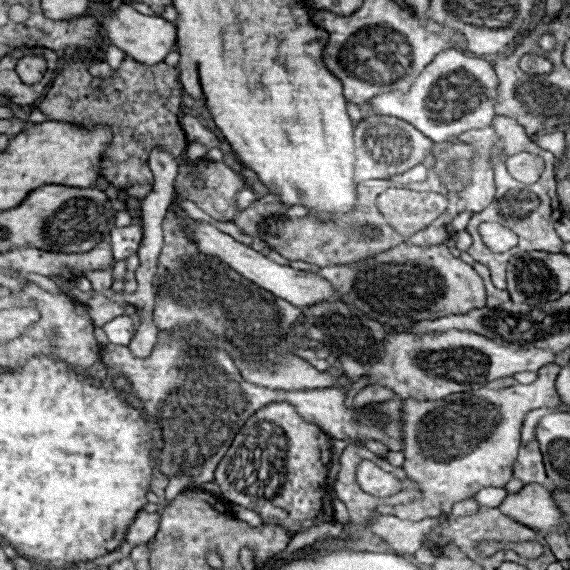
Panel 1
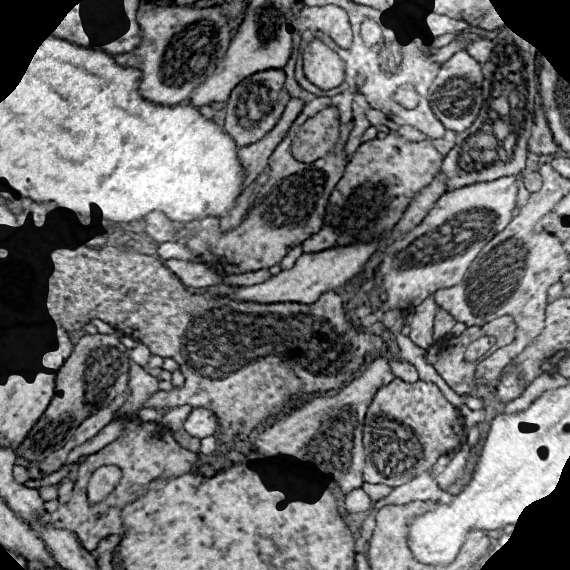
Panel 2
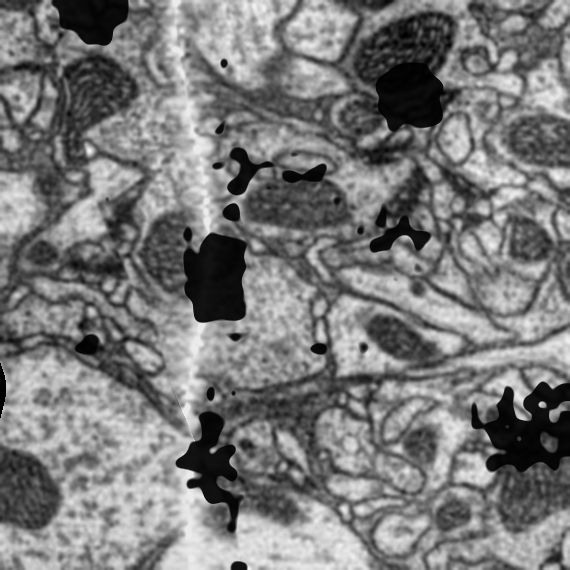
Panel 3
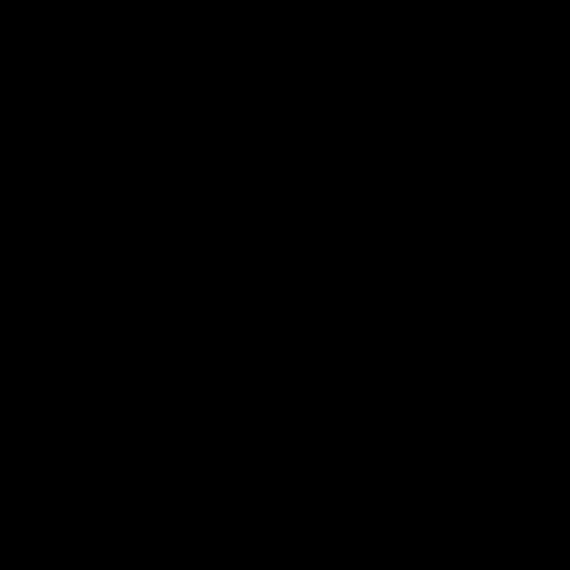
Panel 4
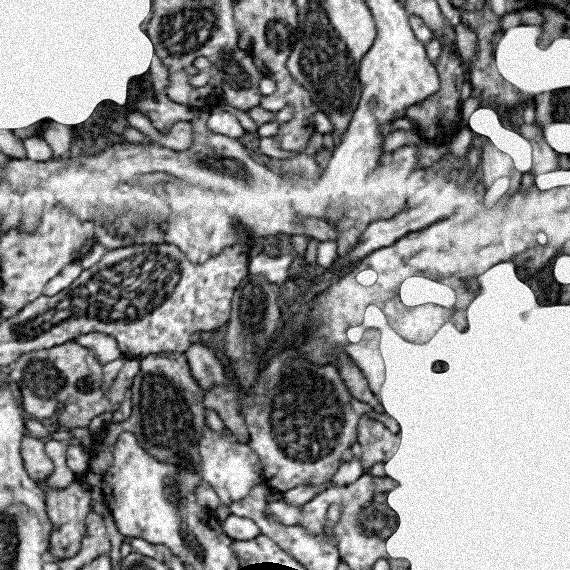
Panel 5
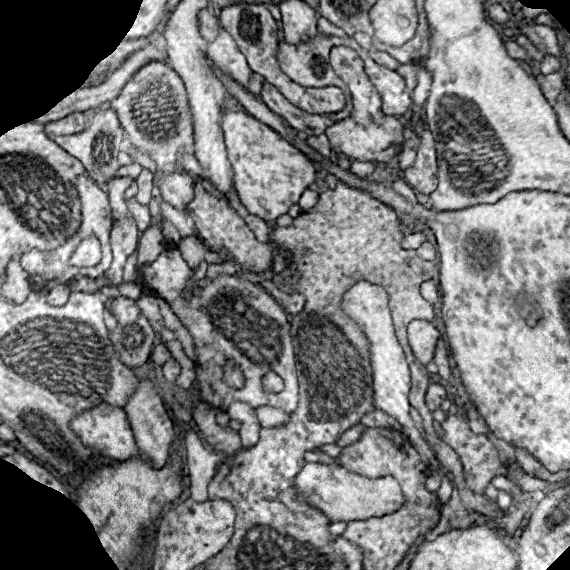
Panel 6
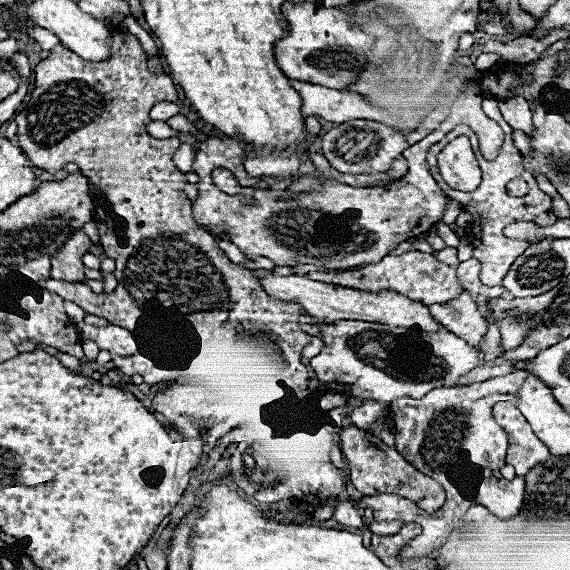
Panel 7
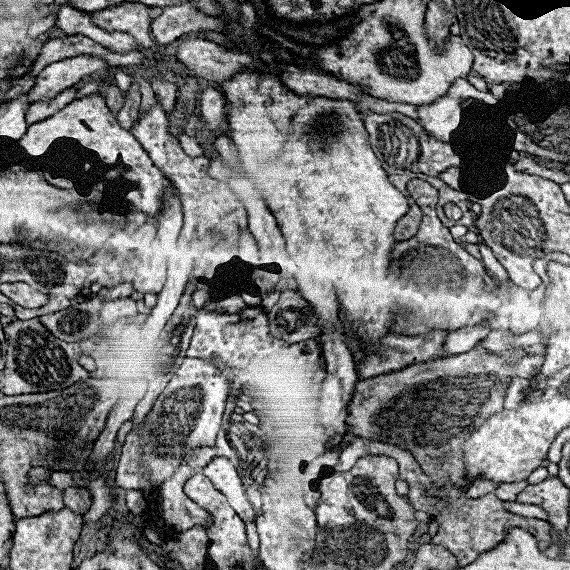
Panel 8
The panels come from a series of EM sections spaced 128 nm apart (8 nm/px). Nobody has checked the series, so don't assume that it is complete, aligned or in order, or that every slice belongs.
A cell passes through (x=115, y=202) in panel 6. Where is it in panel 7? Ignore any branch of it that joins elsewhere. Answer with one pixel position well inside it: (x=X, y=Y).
(x=523, y=230)

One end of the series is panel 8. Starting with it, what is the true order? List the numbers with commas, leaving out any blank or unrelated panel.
8, 5, 1, 2, 7, 3, 6

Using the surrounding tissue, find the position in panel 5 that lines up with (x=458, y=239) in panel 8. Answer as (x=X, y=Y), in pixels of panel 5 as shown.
(x=350, y=456)

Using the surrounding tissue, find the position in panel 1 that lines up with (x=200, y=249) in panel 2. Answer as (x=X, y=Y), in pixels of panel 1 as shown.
(x=249, y=198)

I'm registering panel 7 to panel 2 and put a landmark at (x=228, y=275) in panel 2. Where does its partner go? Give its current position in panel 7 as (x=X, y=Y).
(x=229, y=238)

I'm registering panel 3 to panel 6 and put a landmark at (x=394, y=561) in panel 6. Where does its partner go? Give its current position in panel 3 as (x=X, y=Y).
(x=35, y=183)

